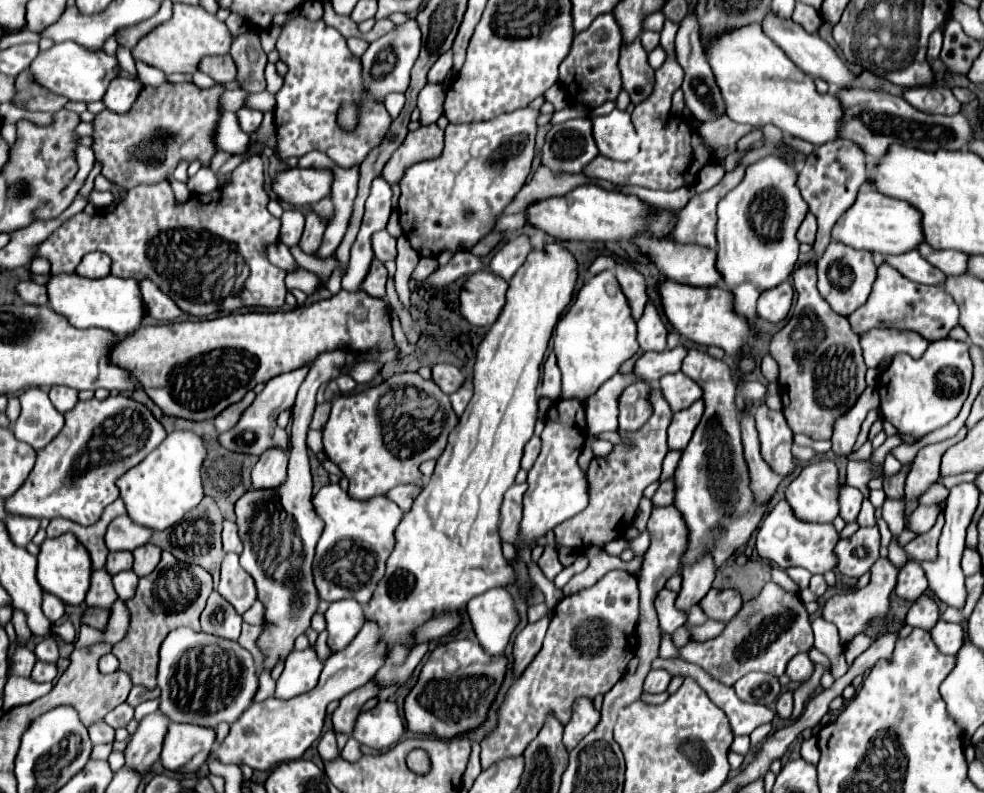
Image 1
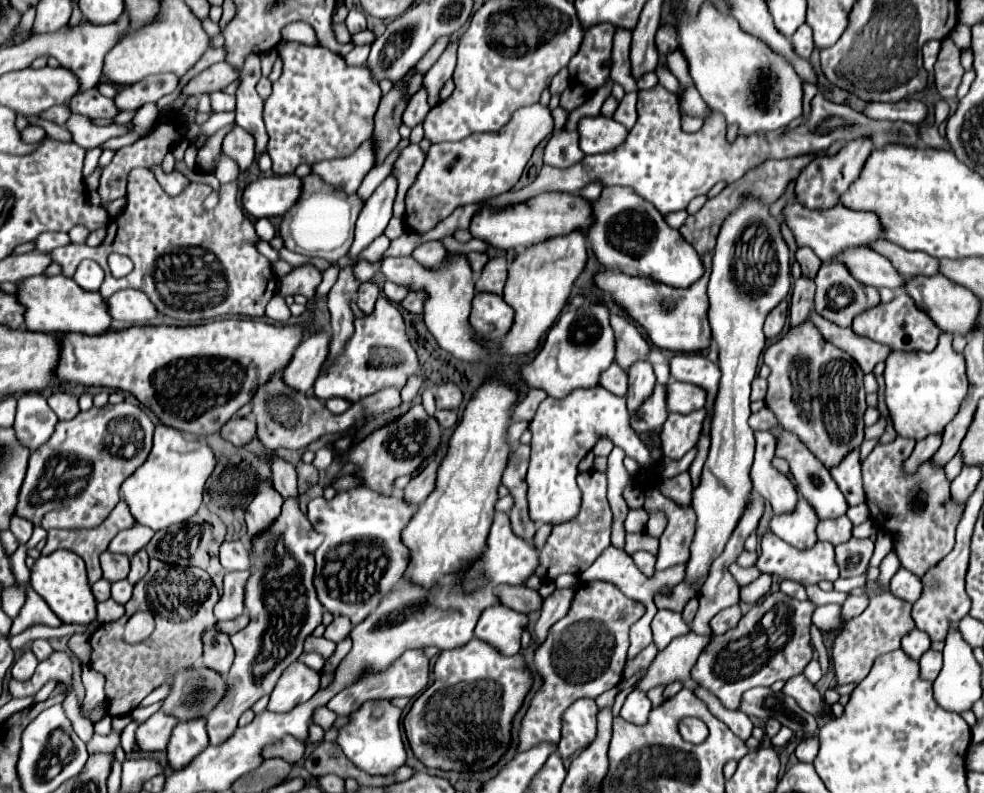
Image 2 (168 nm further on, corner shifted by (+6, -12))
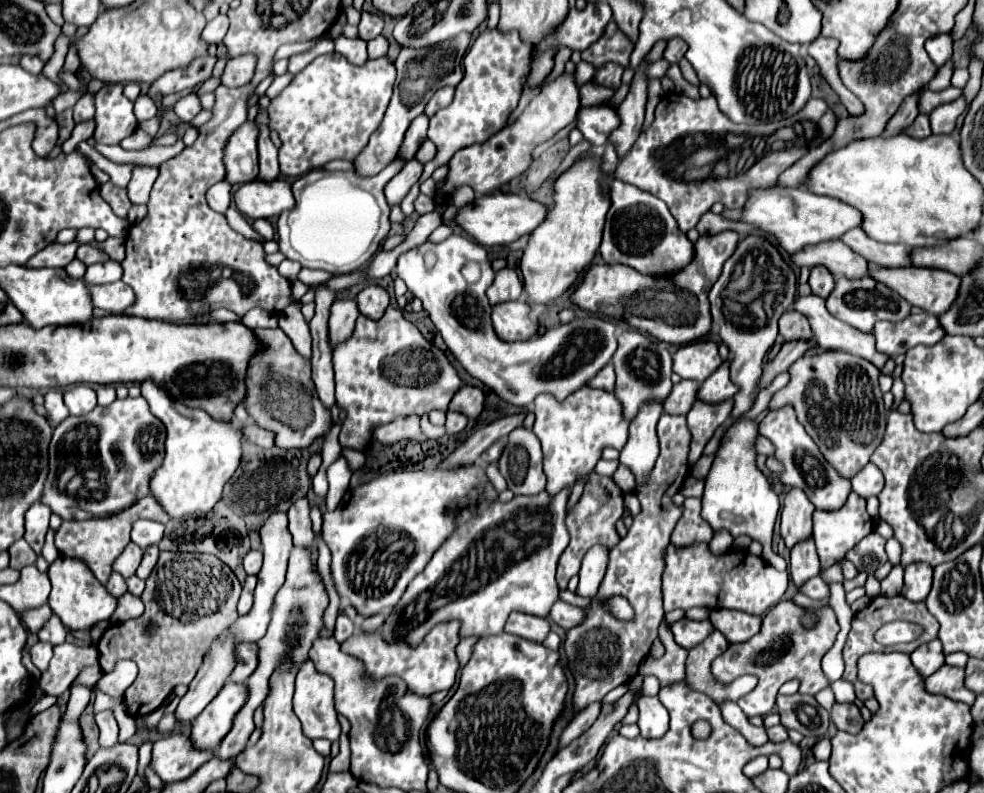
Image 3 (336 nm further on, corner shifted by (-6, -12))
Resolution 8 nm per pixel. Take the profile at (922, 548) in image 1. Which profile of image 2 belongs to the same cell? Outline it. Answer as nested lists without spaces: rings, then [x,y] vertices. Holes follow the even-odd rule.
[[[897,436],[889,444],[877,444],[861,466],[871,518],[893,536],[893,550],[901,566],[917,576],[923,576],[953,548],[955,526],[963,516],[965,504],[951,498],[951,480],[947,480],[945,470],[935,470],[931,460],[923,462],[915,474],[907,474],[903,470],[903,462],[911,456],[913,448],[915,440]]]

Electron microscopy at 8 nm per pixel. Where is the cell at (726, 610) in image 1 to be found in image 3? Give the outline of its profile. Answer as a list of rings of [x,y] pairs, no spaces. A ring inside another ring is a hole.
[[[715,608],[709,616],[711,624],[725,634],[725,638],[735,644],[735,642],[745,642],[751,636],[755,636],[761,628],[761,618],[751,616],[741,610],[729,610],[729,608]]]

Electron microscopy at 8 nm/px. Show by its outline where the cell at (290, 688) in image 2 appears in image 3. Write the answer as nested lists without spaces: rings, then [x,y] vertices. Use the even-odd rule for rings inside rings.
[[[307,660],[299,672],[297,672],[297,680],[295,680],[295,696],[293,696],[293,710],[297,714],[297,718],[303,724],[303,734],[311,740],[315,738],[327,738],[327,740],[337,740],[341,734],[341,726],[337,722],[337,712],[333,706],[333,680],[321,672],[315,670],[313,662]]]

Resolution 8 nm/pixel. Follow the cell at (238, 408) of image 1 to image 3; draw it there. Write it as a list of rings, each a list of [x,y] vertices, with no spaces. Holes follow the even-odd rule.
[[[255,424],[243,426],[241,432],[243,432],[243,436],[245,436],[249,442],[253,442],[253,444],[257,444],[257,446],[261,446],[261,448],[271,448],[271,446],[275,444],[275,442],[273,442],[273,434],[269,434],[269,430],[263,430],[263,428],[255,426]]]

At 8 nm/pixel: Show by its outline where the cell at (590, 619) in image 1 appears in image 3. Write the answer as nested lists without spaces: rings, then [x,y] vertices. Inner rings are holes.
[[[663,414],[659,424],[657,424],[657,434],[659,434],[659,458],[651,470],[651,474],[647,476],[645,484],[639,484],[635,494],[641,502],[641,514],[633,518],[631,528],[627,530],[627,536],[609,552],[609,564],[607,564],[607,572],[605,578],[599,586],[599,592],[593,596],[593,602],[589,604],[589,608],[585,608],[587,616],[579,626],[569,628],[565,634],[565,656],[567,656],[567,668],[575,678],[575,692],[573,692],[573,714],[579,714],[585,706],[599,702],[599,698],[603,698],[603,694],[607,694],[609,690],[617,688],[619,684],[627,684],[635,674],[639,664],[649,656],[651,644],[657,638],[657,628],[659,622],[663,618],[663,594],[661,594],[661,576],[663,576],[663,568],[665,568],[665,554],[669,548],[669,538],[671,532],[677,524],[677,520],[681,518],[681,508],[673,504],[673,496],[679,492],[683,478],[687,474],[687,446],[691,442],[691,434],[687,430],[685,424],[685,416],[669,416]],[[613,596],[623,596],[629,600],[629,604],[635,610],[635,618],[633,620],[621,620],[615,618],[607,608],[605,602],[611,600]]]

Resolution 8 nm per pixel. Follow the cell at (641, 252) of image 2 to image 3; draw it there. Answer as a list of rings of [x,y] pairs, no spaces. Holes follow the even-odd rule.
[[[617,178],[611,180],[609,188],[611,188],[609,192],[611,208],[607,214],[603,242],[599,248],[607,264],[625,264],[641,274],[663,276],[663,274],[675,274],[693,262],[695,258],[693,242],[679,230],[665,202]]]

